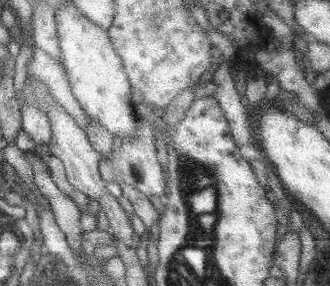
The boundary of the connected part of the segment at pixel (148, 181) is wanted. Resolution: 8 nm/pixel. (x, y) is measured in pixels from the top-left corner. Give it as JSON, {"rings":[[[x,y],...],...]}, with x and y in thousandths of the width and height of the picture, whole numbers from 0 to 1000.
{"rings":[[[424,413],[424,455],[409,493],[355,479],[345,531],[327,559],[309,570],[309,615],[324,640],[382,640],[421,657],[445,685],[506,689],[506,601],[482,566],[482,510],[476,510],[476,448],[445,420]]]}

